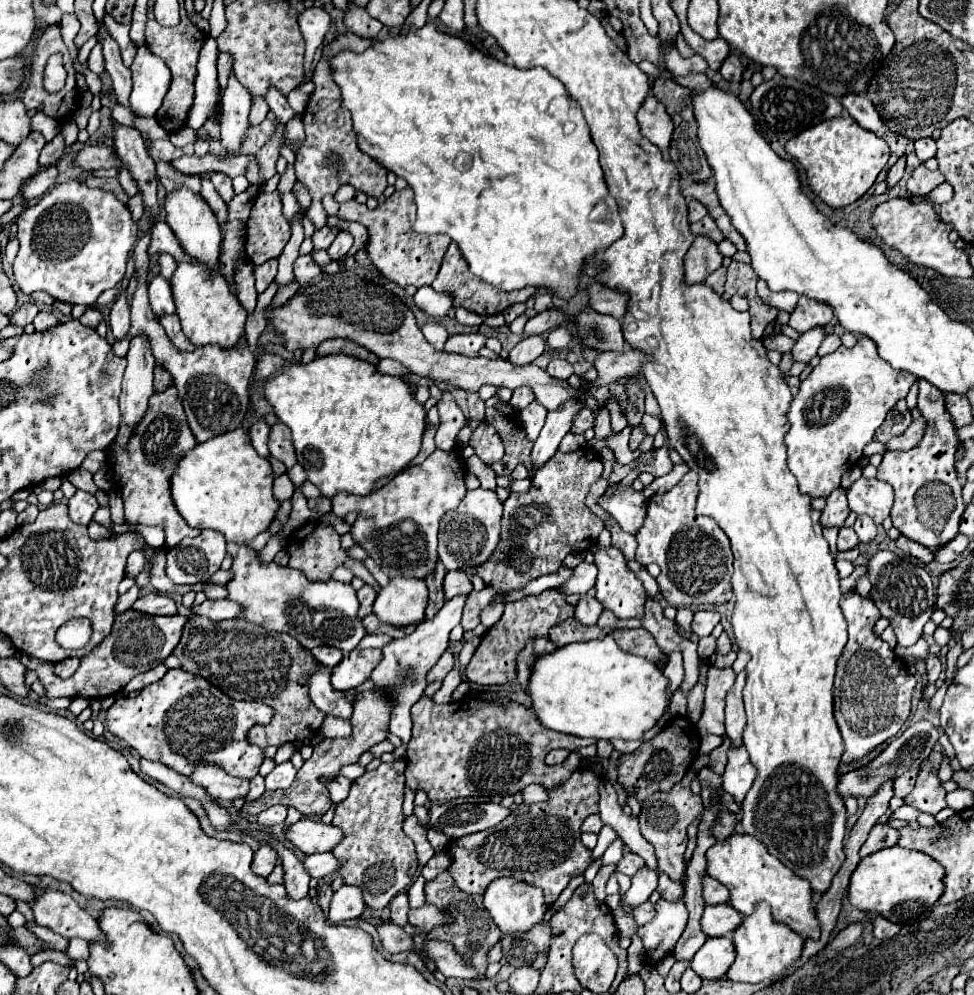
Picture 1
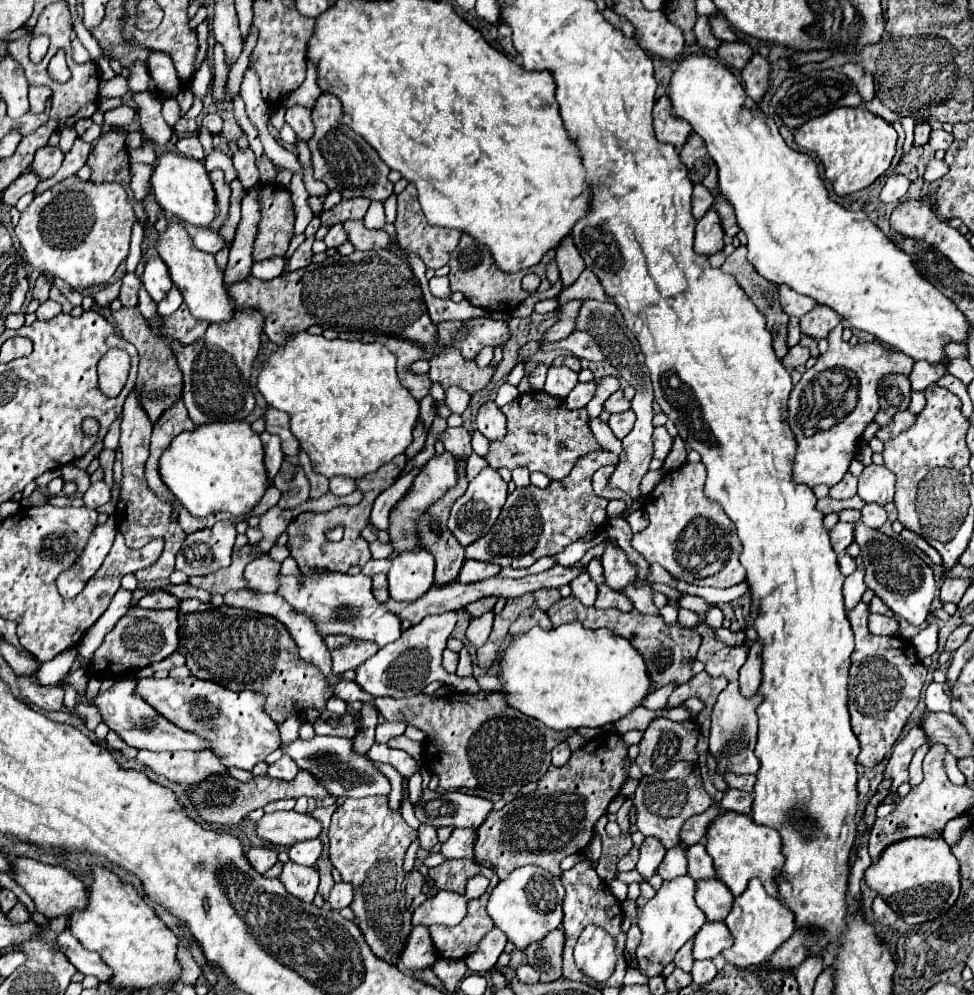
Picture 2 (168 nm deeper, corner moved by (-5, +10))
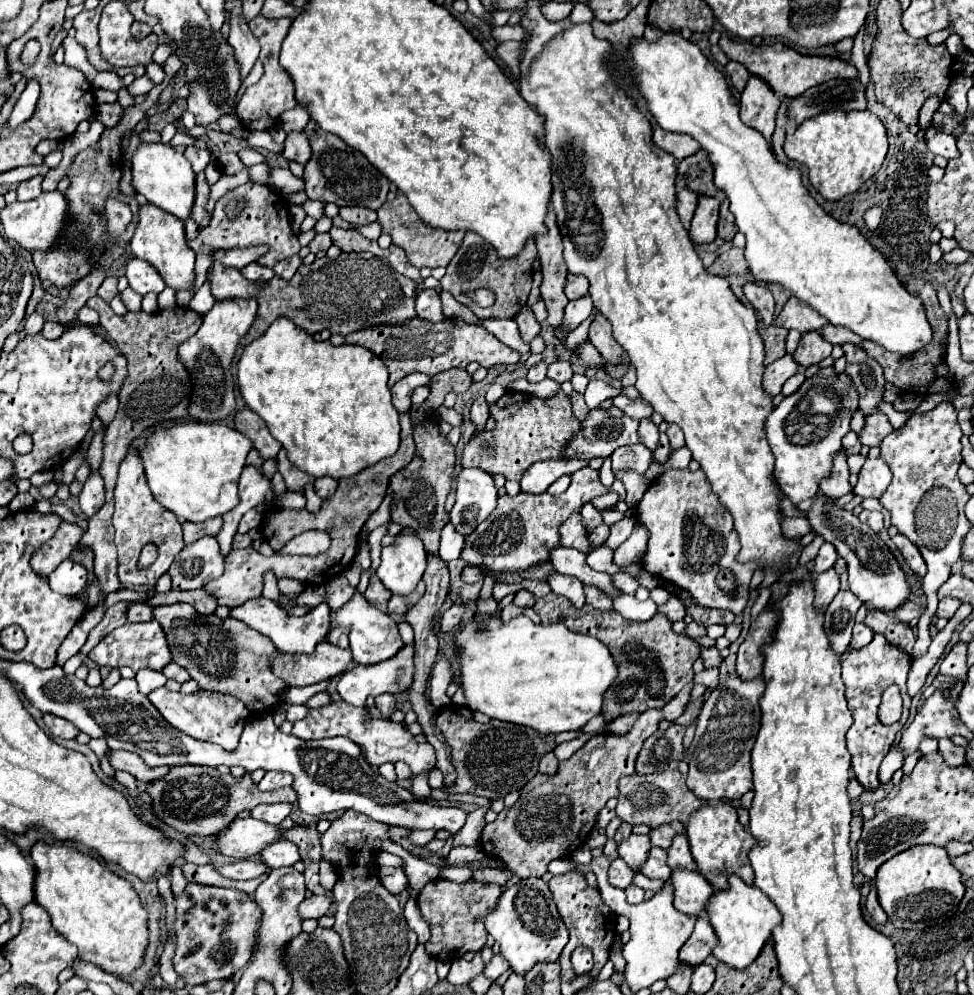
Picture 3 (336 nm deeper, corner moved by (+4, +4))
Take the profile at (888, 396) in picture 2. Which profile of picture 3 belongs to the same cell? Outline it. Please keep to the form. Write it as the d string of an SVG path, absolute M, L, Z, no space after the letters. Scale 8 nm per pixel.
M845 343L843 345L847 357L847 375L853 379L859 391L859 411L863 415L873 415L879 411L879 403L883 403L885 379L881 365L871 359L861 347Z

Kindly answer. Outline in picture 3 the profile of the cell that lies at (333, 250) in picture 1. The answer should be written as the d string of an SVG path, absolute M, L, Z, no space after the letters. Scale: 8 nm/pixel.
M321 233L321 235L315 235L315 239L309 243L309 249L311 253L319 253L319 251L327 251L331 247L331 235L329 233Z

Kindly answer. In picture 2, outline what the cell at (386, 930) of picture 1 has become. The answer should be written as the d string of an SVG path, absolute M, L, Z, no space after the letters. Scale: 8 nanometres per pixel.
M416 925L400 955L400 965L406 971L418 971L432 967L436 961L438 961L438 953L434 951L428 927Z

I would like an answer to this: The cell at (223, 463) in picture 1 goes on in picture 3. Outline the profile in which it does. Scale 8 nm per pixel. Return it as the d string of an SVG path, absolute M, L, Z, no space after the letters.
M187 421L151 435L139 455L153 497L177 517L191 523L203 523L205 519L225 515L237 507L237 481L251 449L253 443L237 429L221 423Z

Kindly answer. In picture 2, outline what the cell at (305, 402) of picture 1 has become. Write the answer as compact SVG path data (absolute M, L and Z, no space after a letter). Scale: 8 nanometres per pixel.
M300 331L268 357L260 369L256 387L268 407L290 415L290 429L294 427L292 433L308 453L314 471L328 479L336 475L350 479L368 475L404 453L412 443L412 431L418 421L418 401L400 385L394 353L390 353L382 343L328 341L322 335Z

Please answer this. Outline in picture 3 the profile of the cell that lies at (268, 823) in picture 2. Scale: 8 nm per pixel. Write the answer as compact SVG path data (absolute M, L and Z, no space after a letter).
M235 819L217 841L217 851L237 859L249 859L261 853L267 845L283 839L277 825L259 819Z

